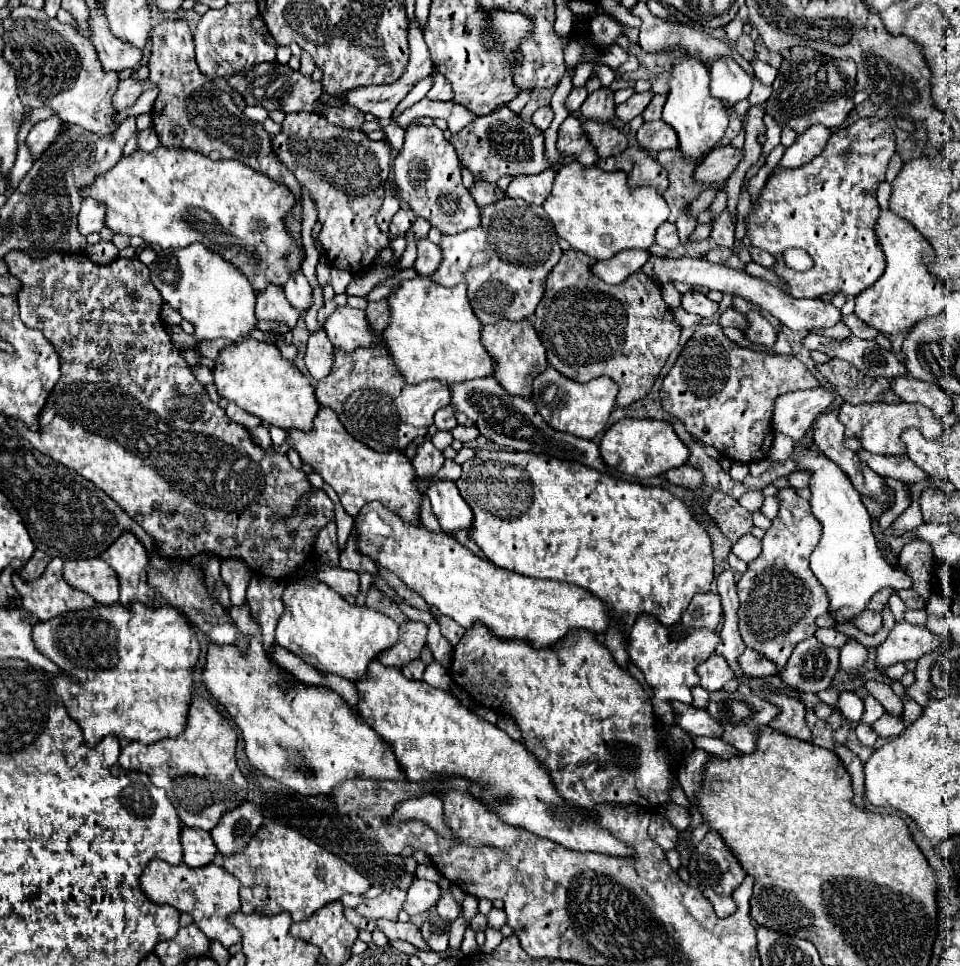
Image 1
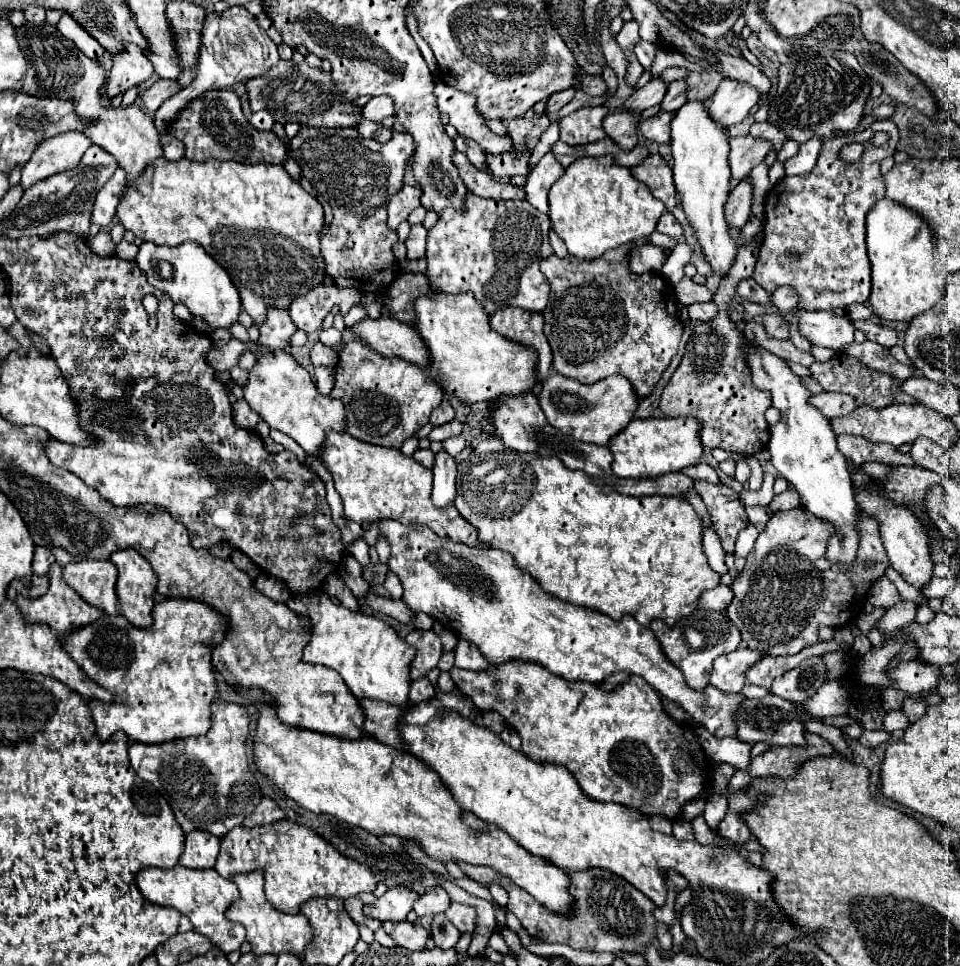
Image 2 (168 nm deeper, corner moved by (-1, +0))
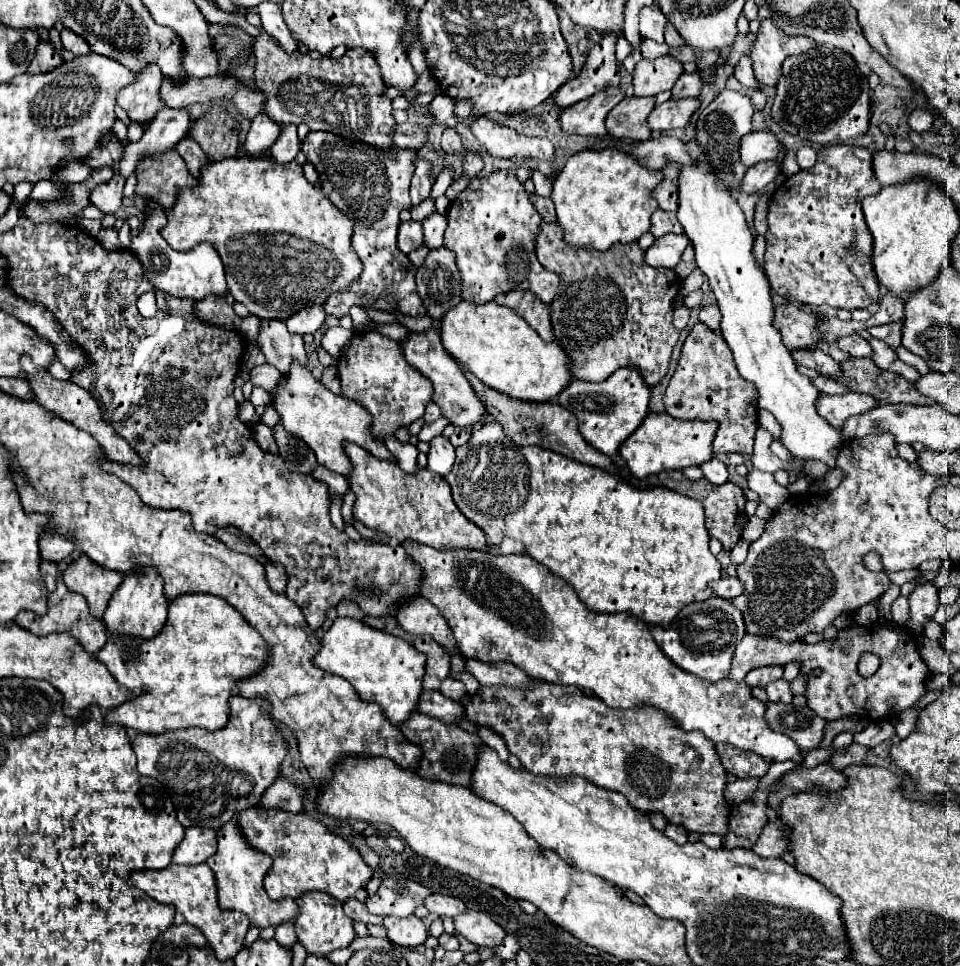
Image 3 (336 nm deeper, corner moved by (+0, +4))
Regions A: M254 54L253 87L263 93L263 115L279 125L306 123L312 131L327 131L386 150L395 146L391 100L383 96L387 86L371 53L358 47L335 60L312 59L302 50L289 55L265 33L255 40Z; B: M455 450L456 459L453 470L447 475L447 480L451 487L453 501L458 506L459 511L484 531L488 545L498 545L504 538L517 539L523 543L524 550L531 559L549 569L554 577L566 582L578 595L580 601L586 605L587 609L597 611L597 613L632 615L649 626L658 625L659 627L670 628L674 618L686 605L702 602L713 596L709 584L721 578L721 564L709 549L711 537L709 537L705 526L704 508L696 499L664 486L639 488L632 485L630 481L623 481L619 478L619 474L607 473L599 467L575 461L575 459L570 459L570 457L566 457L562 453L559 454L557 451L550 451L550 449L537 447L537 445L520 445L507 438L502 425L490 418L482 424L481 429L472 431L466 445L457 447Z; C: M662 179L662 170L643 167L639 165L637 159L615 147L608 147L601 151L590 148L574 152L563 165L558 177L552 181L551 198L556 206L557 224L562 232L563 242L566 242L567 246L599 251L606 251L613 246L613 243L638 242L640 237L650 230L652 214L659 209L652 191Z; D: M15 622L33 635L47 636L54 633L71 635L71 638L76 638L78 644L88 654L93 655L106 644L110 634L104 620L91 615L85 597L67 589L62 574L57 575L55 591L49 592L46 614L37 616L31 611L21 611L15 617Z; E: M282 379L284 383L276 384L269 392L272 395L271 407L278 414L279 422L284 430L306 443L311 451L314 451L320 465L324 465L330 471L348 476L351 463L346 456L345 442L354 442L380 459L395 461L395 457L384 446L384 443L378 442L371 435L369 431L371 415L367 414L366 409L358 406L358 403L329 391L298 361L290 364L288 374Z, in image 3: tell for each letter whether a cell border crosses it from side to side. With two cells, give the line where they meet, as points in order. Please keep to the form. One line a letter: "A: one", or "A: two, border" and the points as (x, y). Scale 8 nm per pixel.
A: one
B: one
C: one
D: one
E: one

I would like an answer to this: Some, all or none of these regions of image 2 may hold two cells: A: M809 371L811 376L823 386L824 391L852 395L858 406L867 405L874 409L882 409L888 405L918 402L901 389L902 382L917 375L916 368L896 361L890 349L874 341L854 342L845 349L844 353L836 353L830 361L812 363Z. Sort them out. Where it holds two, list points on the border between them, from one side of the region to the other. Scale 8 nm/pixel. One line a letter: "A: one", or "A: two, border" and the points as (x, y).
A: two, border (843, 353), (853, 355), (867, 366), (886, 372), (901, 382)

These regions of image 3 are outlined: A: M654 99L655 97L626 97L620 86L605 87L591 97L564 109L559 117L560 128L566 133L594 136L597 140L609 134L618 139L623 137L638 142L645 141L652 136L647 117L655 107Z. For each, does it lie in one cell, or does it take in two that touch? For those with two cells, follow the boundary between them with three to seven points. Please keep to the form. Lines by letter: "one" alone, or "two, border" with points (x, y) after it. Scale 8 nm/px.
A: two, border (626, 97), (622, 98), (605, 116), (604, 125), (607, 133)

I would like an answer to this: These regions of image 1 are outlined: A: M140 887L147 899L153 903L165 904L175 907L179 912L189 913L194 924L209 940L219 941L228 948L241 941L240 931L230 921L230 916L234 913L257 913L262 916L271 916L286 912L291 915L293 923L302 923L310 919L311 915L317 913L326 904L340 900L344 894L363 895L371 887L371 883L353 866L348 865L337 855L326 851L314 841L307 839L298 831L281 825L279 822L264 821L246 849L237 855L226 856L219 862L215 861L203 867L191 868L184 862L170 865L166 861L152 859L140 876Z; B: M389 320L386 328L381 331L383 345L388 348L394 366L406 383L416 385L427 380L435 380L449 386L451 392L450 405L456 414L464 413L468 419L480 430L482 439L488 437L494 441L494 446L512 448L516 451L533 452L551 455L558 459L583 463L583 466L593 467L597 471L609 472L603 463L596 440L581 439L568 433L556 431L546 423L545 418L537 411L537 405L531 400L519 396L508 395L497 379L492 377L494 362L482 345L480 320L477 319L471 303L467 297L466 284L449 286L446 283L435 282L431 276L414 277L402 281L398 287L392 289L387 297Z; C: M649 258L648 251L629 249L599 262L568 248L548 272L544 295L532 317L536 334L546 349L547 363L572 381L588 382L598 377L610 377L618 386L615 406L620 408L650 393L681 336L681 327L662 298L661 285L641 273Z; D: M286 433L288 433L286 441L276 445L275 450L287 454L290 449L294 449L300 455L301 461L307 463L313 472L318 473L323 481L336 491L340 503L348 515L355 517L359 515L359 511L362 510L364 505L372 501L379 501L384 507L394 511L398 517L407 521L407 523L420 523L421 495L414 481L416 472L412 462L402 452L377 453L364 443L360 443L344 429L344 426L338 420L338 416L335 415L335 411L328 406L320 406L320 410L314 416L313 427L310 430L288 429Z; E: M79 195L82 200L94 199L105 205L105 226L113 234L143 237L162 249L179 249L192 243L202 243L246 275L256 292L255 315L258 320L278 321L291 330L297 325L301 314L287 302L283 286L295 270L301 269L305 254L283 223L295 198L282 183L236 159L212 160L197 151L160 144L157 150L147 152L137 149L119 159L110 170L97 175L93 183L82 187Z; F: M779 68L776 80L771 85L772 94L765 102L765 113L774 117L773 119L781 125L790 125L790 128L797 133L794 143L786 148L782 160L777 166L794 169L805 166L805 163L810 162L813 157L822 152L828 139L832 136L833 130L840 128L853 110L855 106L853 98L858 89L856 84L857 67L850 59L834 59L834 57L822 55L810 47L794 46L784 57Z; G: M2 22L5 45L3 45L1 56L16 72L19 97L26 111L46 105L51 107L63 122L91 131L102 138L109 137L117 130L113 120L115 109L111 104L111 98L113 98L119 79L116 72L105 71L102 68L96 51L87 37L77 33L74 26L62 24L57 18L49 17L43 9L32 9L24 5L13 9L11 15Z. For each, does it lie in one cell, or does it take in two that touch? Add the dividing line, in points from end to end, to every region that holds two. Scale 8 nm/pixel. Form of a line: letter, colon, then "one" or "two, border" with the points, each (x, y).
A: two, border (219, 862), (239, 881), (238, 896), (241, 911)
B: two, border (491, 376), (454, 382), (449, 386)
C: two, border (595, 260), (590, 266), (590, 270), (608, 284), (617, 284), (634, 271), (640, 272)
D: one
E: two, border (282, 286), (270, 282), (256, 293)
F: two, border (832, 130), (825, 125), (816, 123), (797, 134)
G: one

